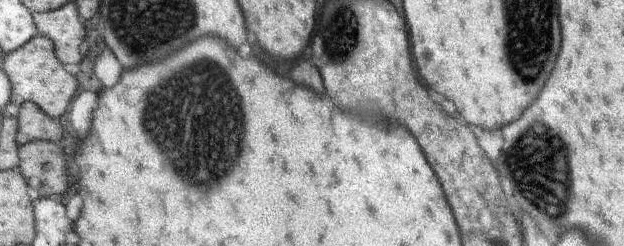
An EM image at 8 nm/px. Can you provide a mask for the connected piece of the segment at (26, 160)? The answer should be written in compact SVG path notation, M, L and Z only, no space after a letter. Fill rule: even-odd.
M47 140L30 141L28 144L21 145L21 157L20 171L31 186L40 192L40 196L64 195L70 188L68 160L66 160L66 152L60 143Z

